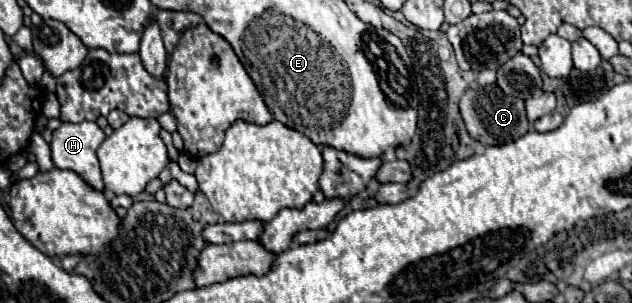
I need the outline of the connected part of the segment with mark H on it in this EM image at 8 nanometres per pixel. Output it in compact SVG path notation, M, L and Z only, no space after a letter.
M81 121L81 123L61 123L59 129L53 131L51 139L51 159L57 169L69 169L81 175L93 189L103 191L103 179L101 179L101 169L97 161L97 147L103 143L105 133L99 129L95 121Z

